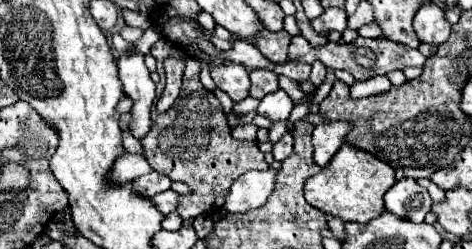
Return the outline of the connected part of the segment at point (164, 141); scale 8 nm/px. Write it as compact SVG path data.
M182 77L182 91L176 103L160 115L152 109L152 127L140 143L146 149L146 159L150 159L158 173L192 187L194 193L178 198L176 211L182 219L194 219L196 215L222 209L234 179L250 169L268 169L258 143L238 141L232 137L220 101L202 87L200 79L198 83L184 83Z

